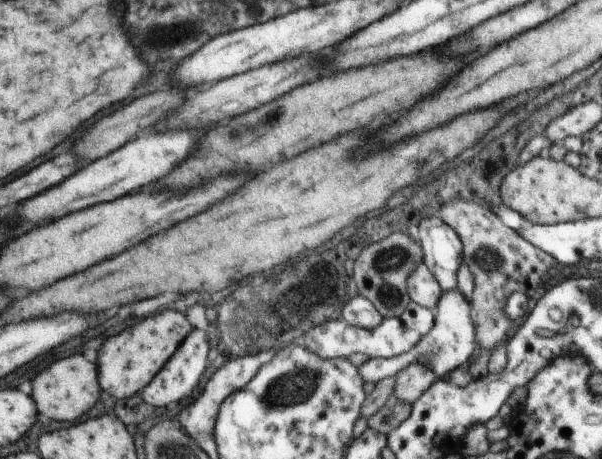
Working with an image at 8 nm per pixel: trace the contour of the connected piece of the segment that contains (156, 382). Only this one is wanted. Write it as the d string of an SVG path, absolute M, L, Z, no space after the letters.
M198 329L192 330L190 338L186 338L186 346L182 346L182 350L178 350L178 354L174 354L174 362L170 362L170 366L166 366L166 370L162 370L162 374L158 374L158 378L154 378L148 388L141 392L144 400L152 406L164 408L170 402L177 404L179 400L188 398L196 390L196 386L206 370L208 359L208 342L206 342L204 332L200 332Z

